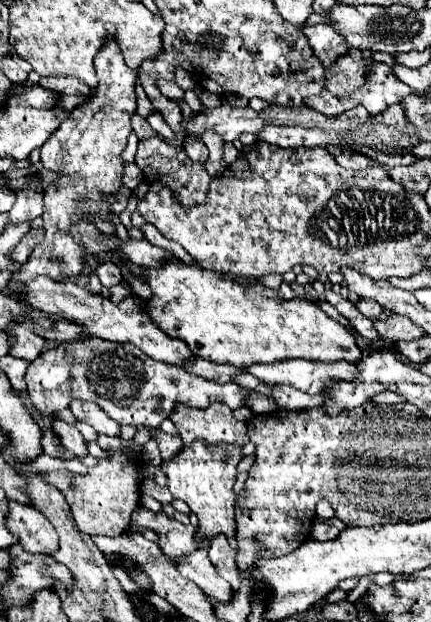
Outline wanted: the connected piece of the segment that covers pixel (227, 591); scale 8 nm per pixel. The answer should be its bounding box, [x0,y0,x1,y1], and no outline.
[173,549,233,603]

